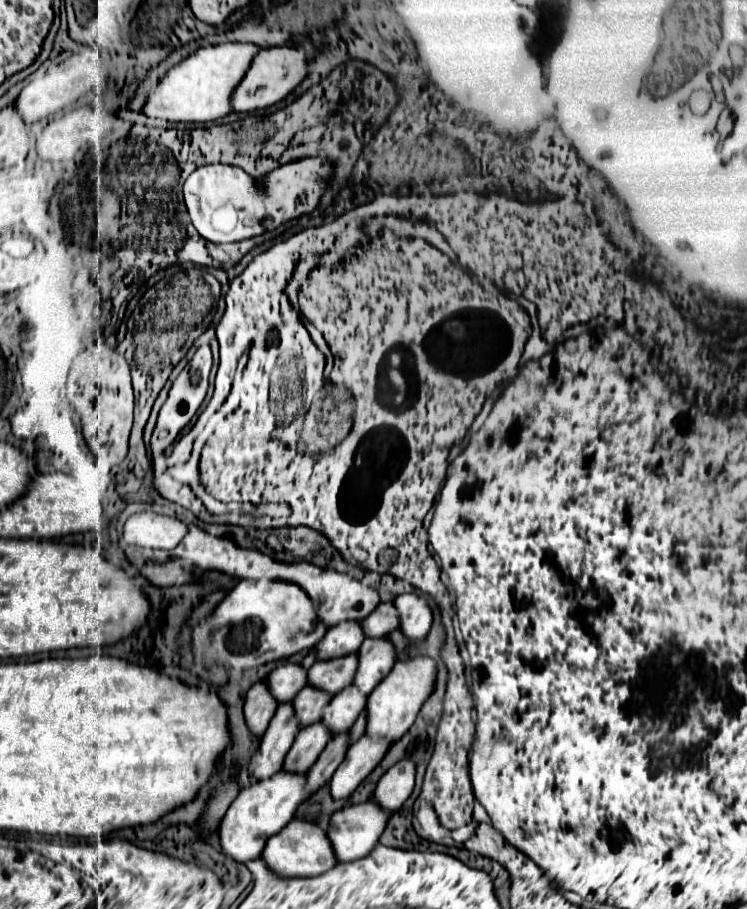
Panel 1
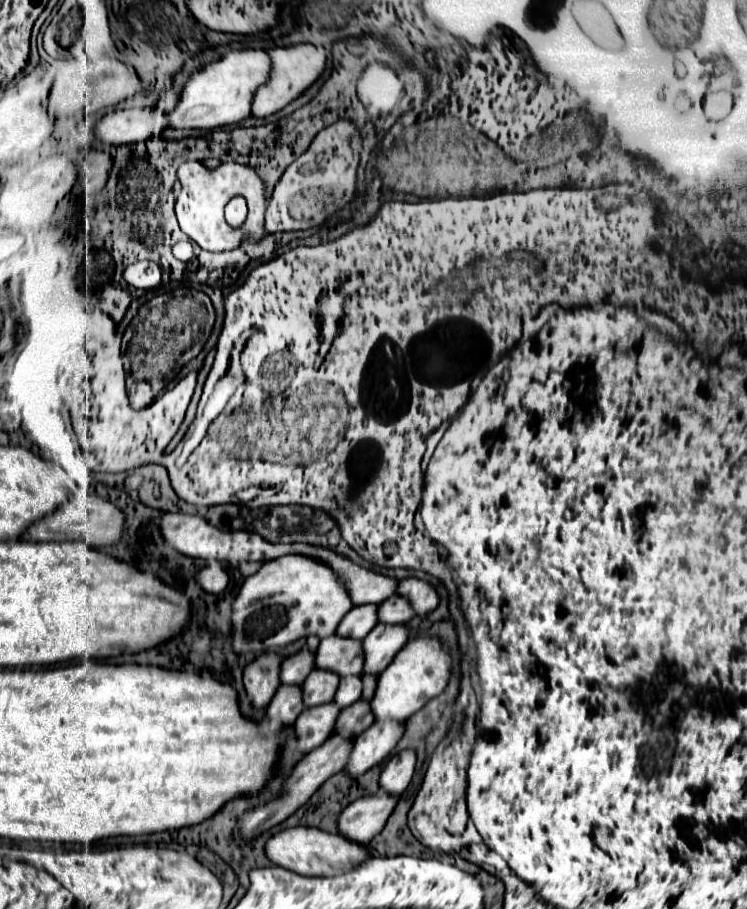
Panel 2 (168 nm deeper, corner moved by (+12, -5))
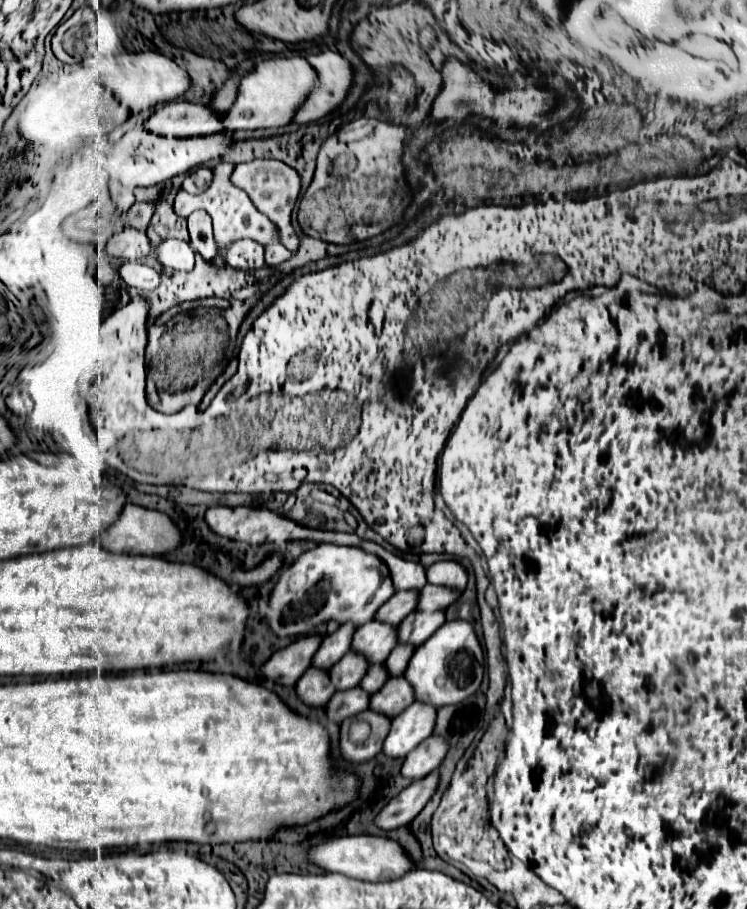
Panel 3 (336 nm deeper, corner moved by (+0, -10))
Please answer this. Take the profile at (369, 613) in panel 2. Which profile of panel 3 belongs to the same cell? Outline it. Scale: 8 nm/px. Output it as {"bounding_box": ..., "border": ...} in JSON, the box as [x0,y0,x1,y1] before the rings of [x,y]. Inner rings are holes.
{"bounding_box":[373,591,417,625],"border":[[[397,591],[389,601],[385,601],[377,613],[373,615],[373,621],[389,623],[389,625],[399,625],[407,613],[415,609],[415,595],[417,591]]]}

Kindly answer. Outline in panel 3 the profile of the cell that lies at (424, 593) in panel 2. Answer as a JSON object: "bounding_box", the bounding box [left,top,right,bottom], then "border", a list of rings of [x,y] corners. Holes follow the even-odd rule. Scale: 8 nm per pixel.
{"bounding_box":[427,561,467,591],"border":[[[439,561],[427,569],[427,583],[449,587],[453,591],[463,591],[467,585],[467,573],[455,561]]]}

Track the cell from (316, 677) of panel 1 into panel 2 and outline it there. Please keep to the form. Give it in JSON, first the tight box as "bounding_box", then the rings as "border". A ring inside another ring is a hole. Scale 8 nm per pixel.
{"bounding_box":[317,634,363,676],"border":[[[339,634],[327,636],[317,648],[317,668],[331,670],[335,674],[351,676],[363,672],[363,640],[345,638]]]}

